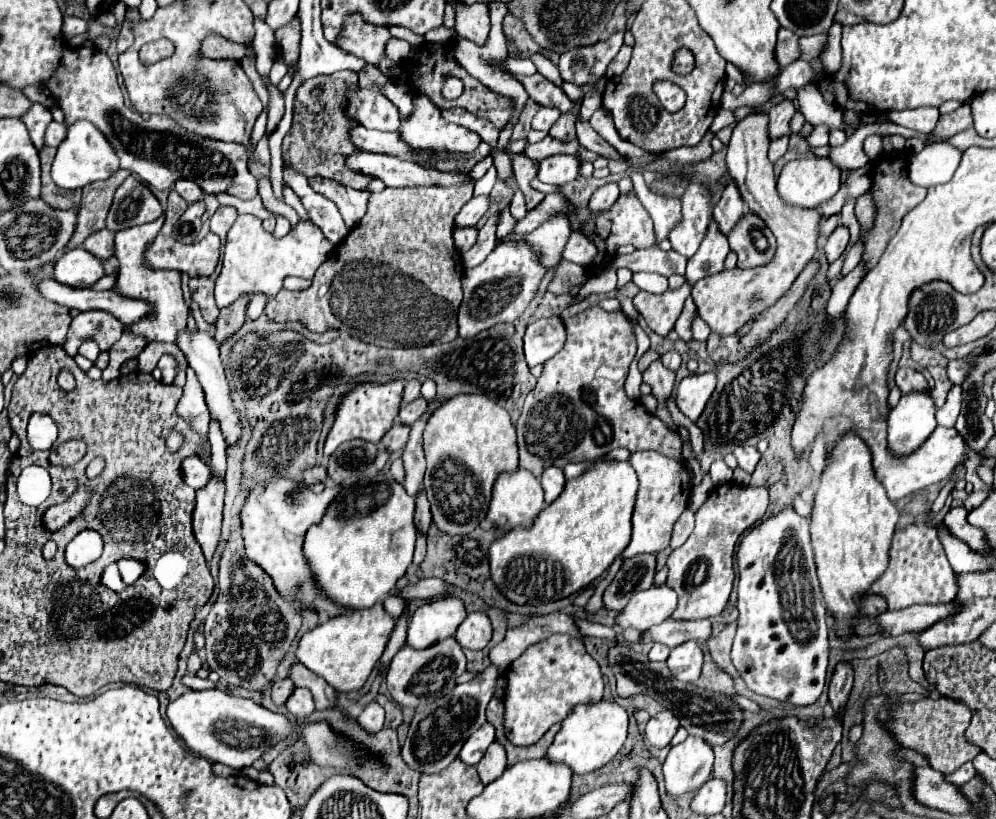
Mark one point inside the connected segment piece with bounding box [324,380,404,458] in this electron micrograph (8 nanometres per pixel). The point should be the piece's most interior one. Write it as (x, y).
(368, 413)

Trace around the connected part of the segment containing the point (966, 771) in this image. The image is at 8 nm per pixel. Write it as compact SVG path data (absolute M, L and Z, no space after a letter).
M966 762L966 764L962 764L956 772L952 772L952 774L946 774L944 778L946 778L946 782L952 782L952 784L956 784L956 786L960 786L960 784L966 784L970 778L974 778L976 774L974 774L974 766L972 766L972 762Z

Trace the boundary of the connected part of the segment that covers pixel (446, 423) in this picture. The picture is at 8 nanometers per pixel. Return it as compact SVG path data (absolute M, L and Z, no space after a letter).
M482 394L452 396L444 400L440 408L436 408L428 418L428 424L422 434L422 446L428 464L424 486L426 486L426 496L432 504L434 524L448 534L470 534L488 512L492 486L498 474L518 470L516 430L510 422L510 414L506 412L506 408L502 408L500 404Z

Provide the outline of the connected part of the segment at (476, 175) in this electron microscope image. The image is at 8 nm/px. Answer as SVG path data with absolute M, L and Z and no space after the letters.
M488 155L484 160L478 162L476 166L471 170L470 175L473 180L476 182L480 180L487 170L492 166L493 158L491 155Z

